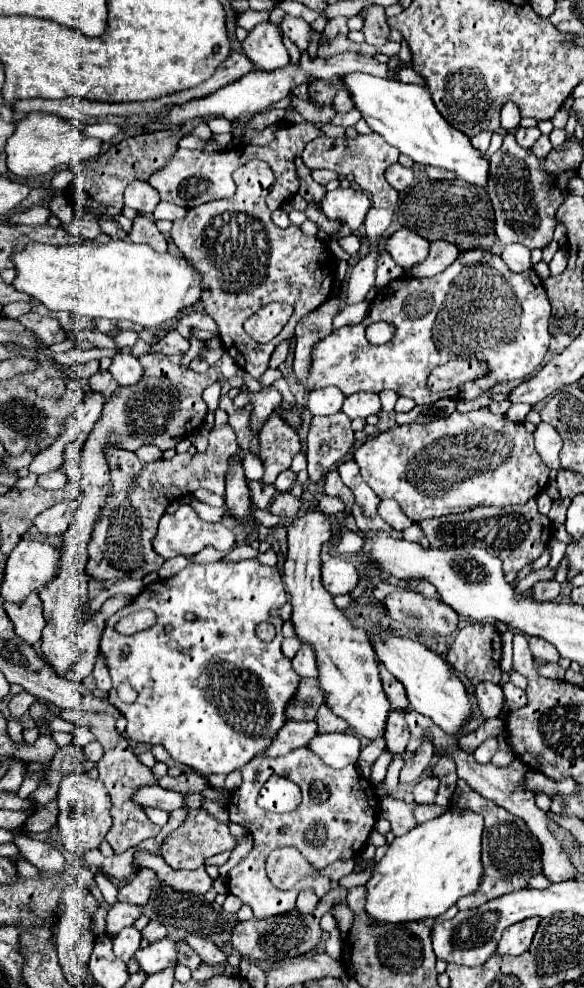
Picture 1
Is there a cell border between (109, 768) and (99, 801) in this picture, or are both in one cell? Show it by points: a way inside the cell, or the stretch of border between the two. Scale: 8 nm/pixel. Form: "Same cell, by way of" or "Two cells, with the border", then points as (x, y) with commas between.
Two cells, with the border (99, 778), (110, 795), (110, 814), (113, 818), (113, 826), (106, 834), (105, 840)

